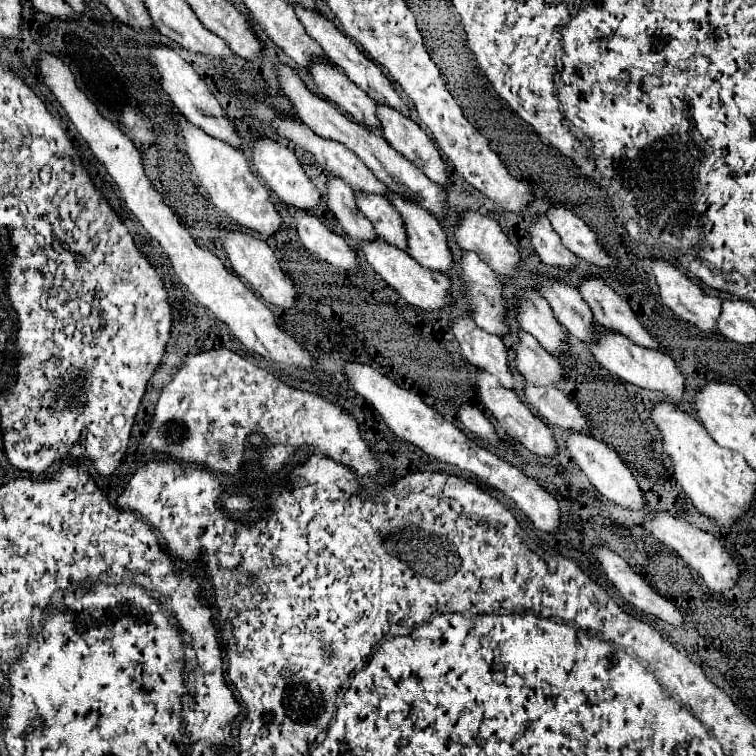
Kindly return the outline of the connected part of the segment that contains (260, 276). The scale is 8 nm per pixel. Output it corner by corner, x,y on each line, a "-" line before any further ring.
230,231
226,241
224,241
224,249
228,253
228,259
232,263
234,273
252,285
252,289
268,303
282,307
282,309
290,309
296,305
296,291
292,281
284,275
284,271
278,265
278,259
274,255
274,251
258,237
254,237
248,231

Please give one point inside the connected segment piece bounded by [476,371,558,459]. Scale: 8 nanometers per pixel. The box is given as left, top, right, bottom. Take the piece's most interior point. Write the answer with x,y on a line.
521,425

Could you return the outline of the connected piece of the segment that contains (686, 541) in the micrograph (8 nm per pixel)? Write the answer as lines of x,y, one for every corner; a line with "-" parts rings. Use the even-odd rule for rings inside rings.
656,513
656,515
650,515
644,523
644,529
648,533
652,533
660,543
666,543
670,549
674,549
678,555
682,555
682,559
692,567
696,569
704,583
712,589
712,591
728,591
736,585
740,573
738,573
738,565
734,563
734,559
730,557
730,553
726,551
724,543
720,539
716,539
714,535
706,533
706,531
700,531
698,527
690,525
688,521
684,519
676,519
668,513

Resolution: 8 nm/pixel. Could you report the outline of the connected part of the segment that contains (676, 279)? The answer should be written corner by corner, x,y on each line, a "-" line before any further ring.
654,259
654,261
652,261
652,271
654,271
656,283
658,283
658,287
660,287
660,299
664,301
664,305
666,305
668,309
672,309
672,313
674,313
678,319
692,323
692,325
698,327
702,333
712,333
712,335
720,333
720,331
718,331
718,317
720,317
720,313
722,313
722,301
720,301
720,299
704,295
704,291
702,291
696,283
692,283
682,271
674,269
674,267
672,267
670,263
666,263
666,261

